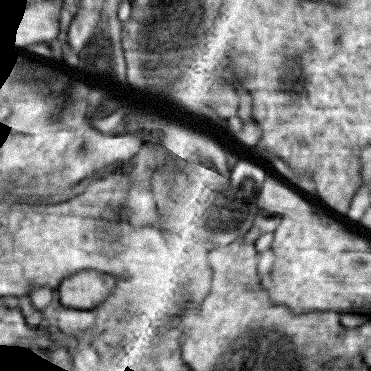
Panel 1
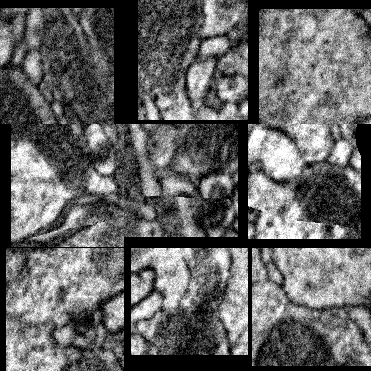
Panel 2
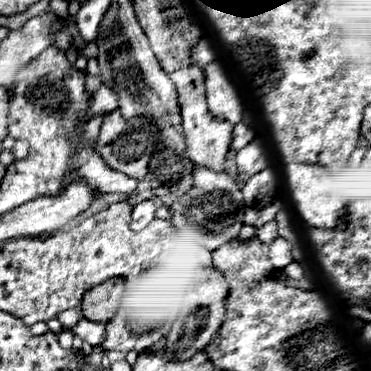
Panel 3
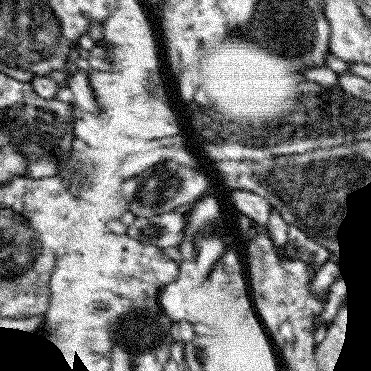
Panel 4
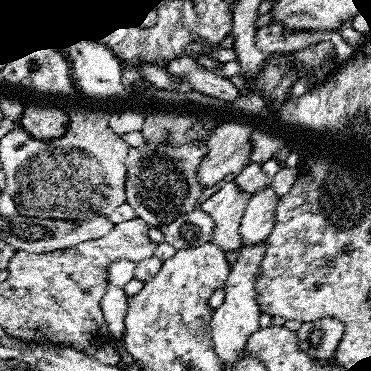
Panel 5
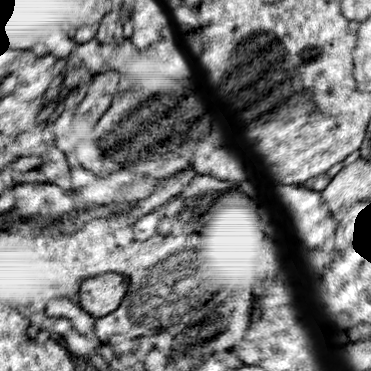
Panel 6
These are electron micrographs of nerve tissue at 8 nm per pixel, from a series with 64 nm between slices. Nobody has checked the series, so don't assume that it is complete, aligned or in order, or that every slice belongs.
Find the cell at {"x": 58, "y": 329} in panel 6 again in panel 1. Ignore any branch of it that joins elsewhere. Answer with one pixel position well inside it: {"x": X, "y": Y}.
{"x": 72, "y": 323}

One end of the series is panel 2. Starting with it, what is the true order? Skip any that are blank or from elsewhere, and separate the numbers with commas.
2, 4, 1, 3, 5, 6

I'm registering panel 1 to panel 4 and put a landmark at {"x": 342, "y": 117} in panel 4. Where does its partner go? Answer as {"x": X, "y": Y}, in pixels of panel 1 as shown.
{"x": 102, "y": 52}

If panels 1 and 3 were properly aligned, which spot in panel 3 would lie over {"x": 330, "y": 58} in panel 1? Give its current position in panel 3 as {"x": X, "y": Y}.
{"x": 299, "y": 37}

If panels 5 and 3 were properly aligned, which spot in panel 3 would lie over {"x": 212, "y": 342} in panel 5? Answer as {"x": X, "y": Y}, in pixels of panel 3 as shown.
{"x": 339, "y": 234}

